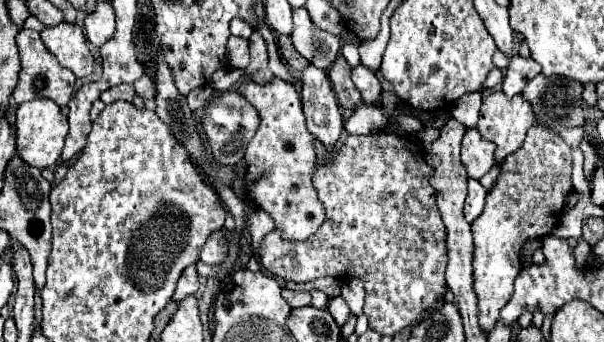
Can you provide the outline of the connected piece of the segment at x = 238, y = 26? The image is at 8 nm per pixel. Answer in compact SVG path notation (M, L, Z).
M234 18L234 20L232 20L232 34L234 34L234 36L250 38L252 32L254 32L254 28L252 28L246 20L242 20L242 18Z

